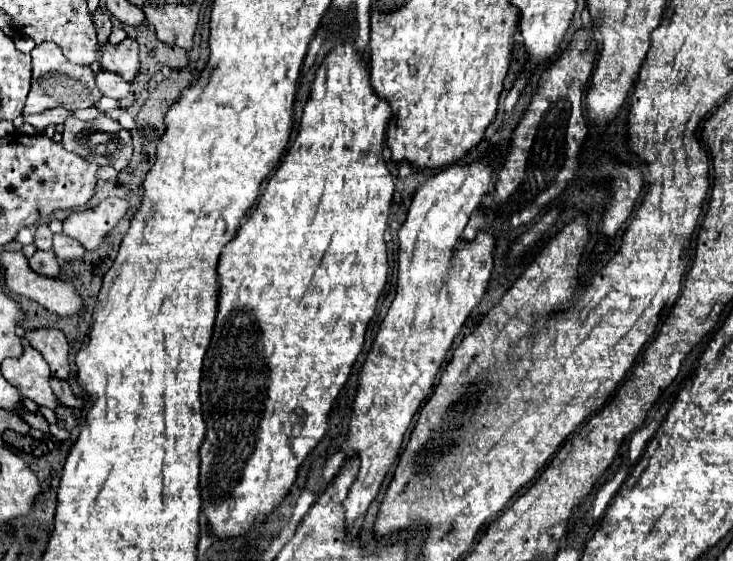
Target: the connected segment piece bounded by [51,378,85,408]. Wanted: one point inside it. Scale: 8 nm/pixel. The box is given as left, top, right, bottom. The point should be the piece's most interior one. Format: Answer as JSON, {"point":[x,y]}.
{"point":[64,394]}

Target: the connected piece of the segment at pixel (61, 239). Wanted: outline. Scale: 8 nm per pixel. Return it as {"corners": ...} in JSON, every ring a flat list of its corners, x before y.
{"corners":[[53,234,53,252,61,260,75,260,85,254,85,248,65,234]]}

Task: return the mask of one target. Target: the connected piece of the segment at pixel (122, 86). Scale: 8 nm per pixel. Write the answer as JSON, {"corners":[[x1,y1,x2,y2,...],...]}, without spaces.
{"corners":[[97,72,97,88,101,90,103,96,111,96,111,98,125,98,129,94,129,84,125,80,121,80,117,74,113,72]]}

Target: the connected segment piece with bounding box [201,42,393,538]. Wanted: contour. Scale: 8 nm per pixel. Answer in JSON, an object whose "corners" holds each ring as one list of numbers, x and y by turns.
{"corners":[[351,42,335,46,317,68,317,76,311,86,309,102,303,110,303,118,301,118,301,126,299,126,299,134,295,142,289,146,279,168,265,184,265,190,255,210,247,216,245,224,239,228,233,242,229,242,225,250,221,252,219,266,217,266,219,284,221,284,219,306,217,306,213,338,203,360,203,380,201,380,201,404,203,404,203,418,207,424,207,434,201,446,201,500,203,500,203,514,211,530,219,538,239,536,259,526,271,514,271,510,289,494,295,482,299,464,305,460,305,456,315,448,315,444,329,430,327,414,339,390,345,386,357,356,363,350,369,320,375,314,377,300,387,282,387,248,385,248,383,234,387,226,389,206,393,200,393,178,383,160,383,142,385,142,389,118,391,118,389,102,377,96,377,92,373,90,369,82,367,58]]}

